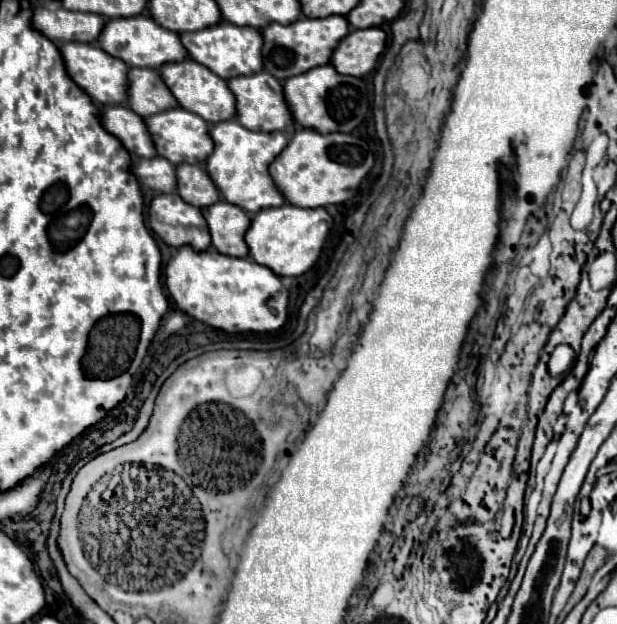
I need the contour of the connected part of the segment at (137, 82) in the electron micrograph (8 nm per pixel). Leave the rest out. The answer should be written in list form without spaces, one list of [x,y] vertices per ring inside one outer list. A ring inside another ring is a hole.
[[[129,68],[127,72],[127,104],[129,108],[139,114],[139,116],[149,116],[149,114],[157,114],[161,110],[169,110],[175,108],[177,102],[171,96],[169,88],[161,82],[161,90],[159,90],[159,74],[157,70],[151,68]]]

